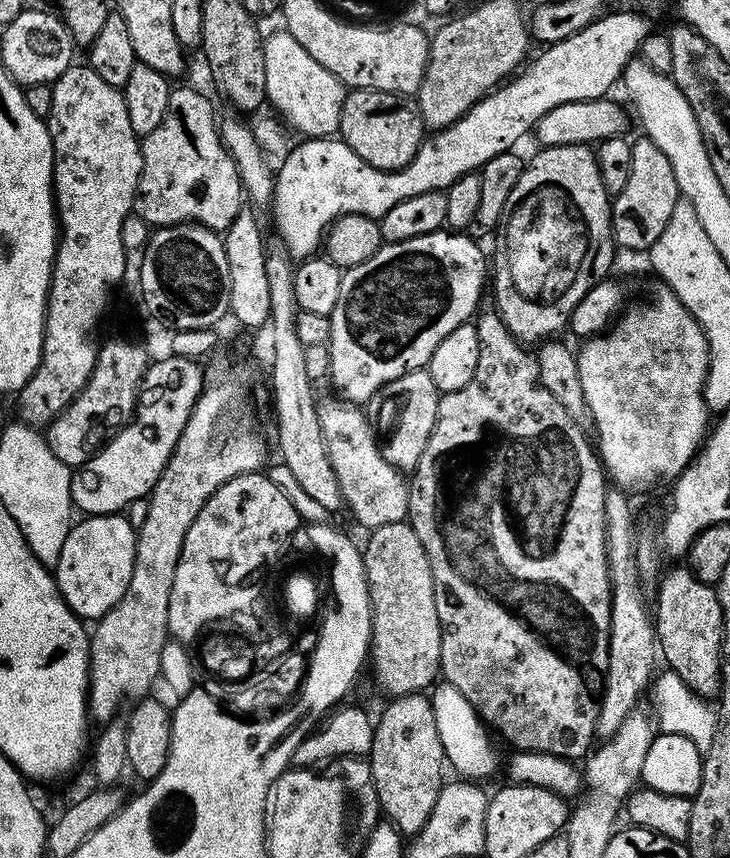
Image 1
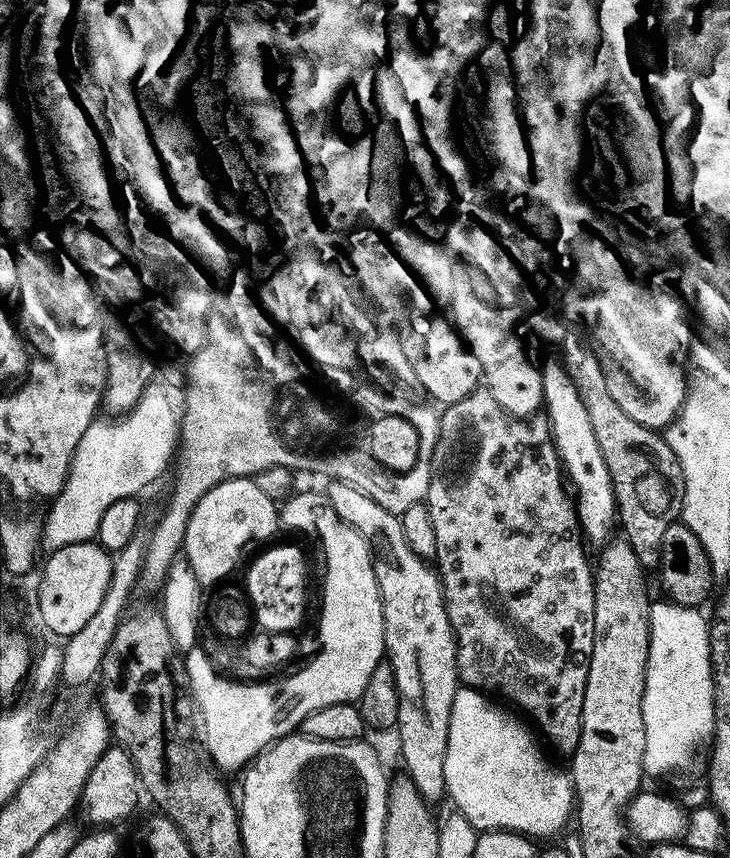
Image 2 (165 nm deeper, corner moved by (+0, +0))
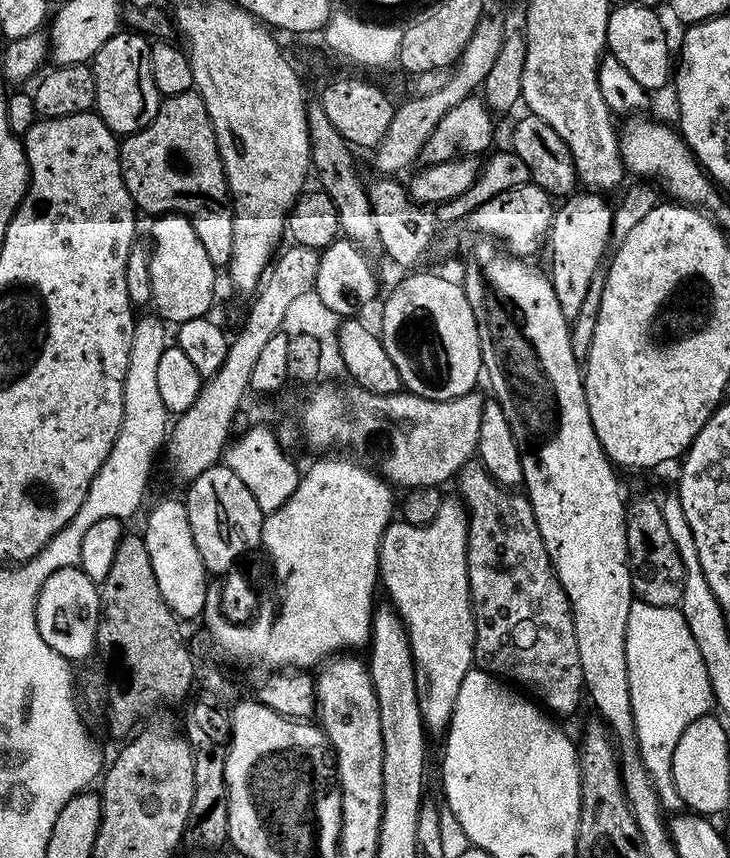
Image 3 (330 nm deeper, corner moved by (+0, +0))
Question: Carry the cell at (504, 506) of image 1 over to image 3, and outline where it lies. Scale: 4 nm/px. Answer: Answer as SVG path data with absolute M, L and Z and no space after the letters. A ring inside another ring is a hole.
M479 462L465 464L458 473L459 480L458 496L468 513L466 566L472 613L476 619L475 663L491 676L513 685L521 684L516 686L539 701L549 713L568 716L579 706L580 696L582 700L586 692L582 666L578 662L578 638L574 638L572 607L552 569L542 534L538 534L532 504L527 495L515 496L515 491L500 487Z

